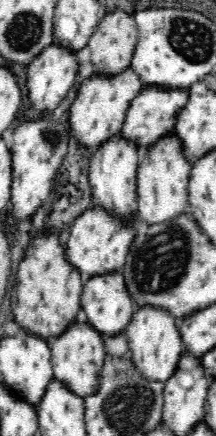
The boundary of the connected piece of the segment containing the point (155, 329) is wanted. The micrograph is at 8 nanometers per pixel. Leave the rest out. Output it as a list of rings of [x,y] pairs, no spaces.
[[[142,307],[135,311],[133,319],[126,327],[126,338],[130,350],[130,363],[134,373],[148,383],[168,382],[177,375],[180,368],[180,359],[185,352],[176,320],[172,319],[166,311],[158,311],[152,307]]]

